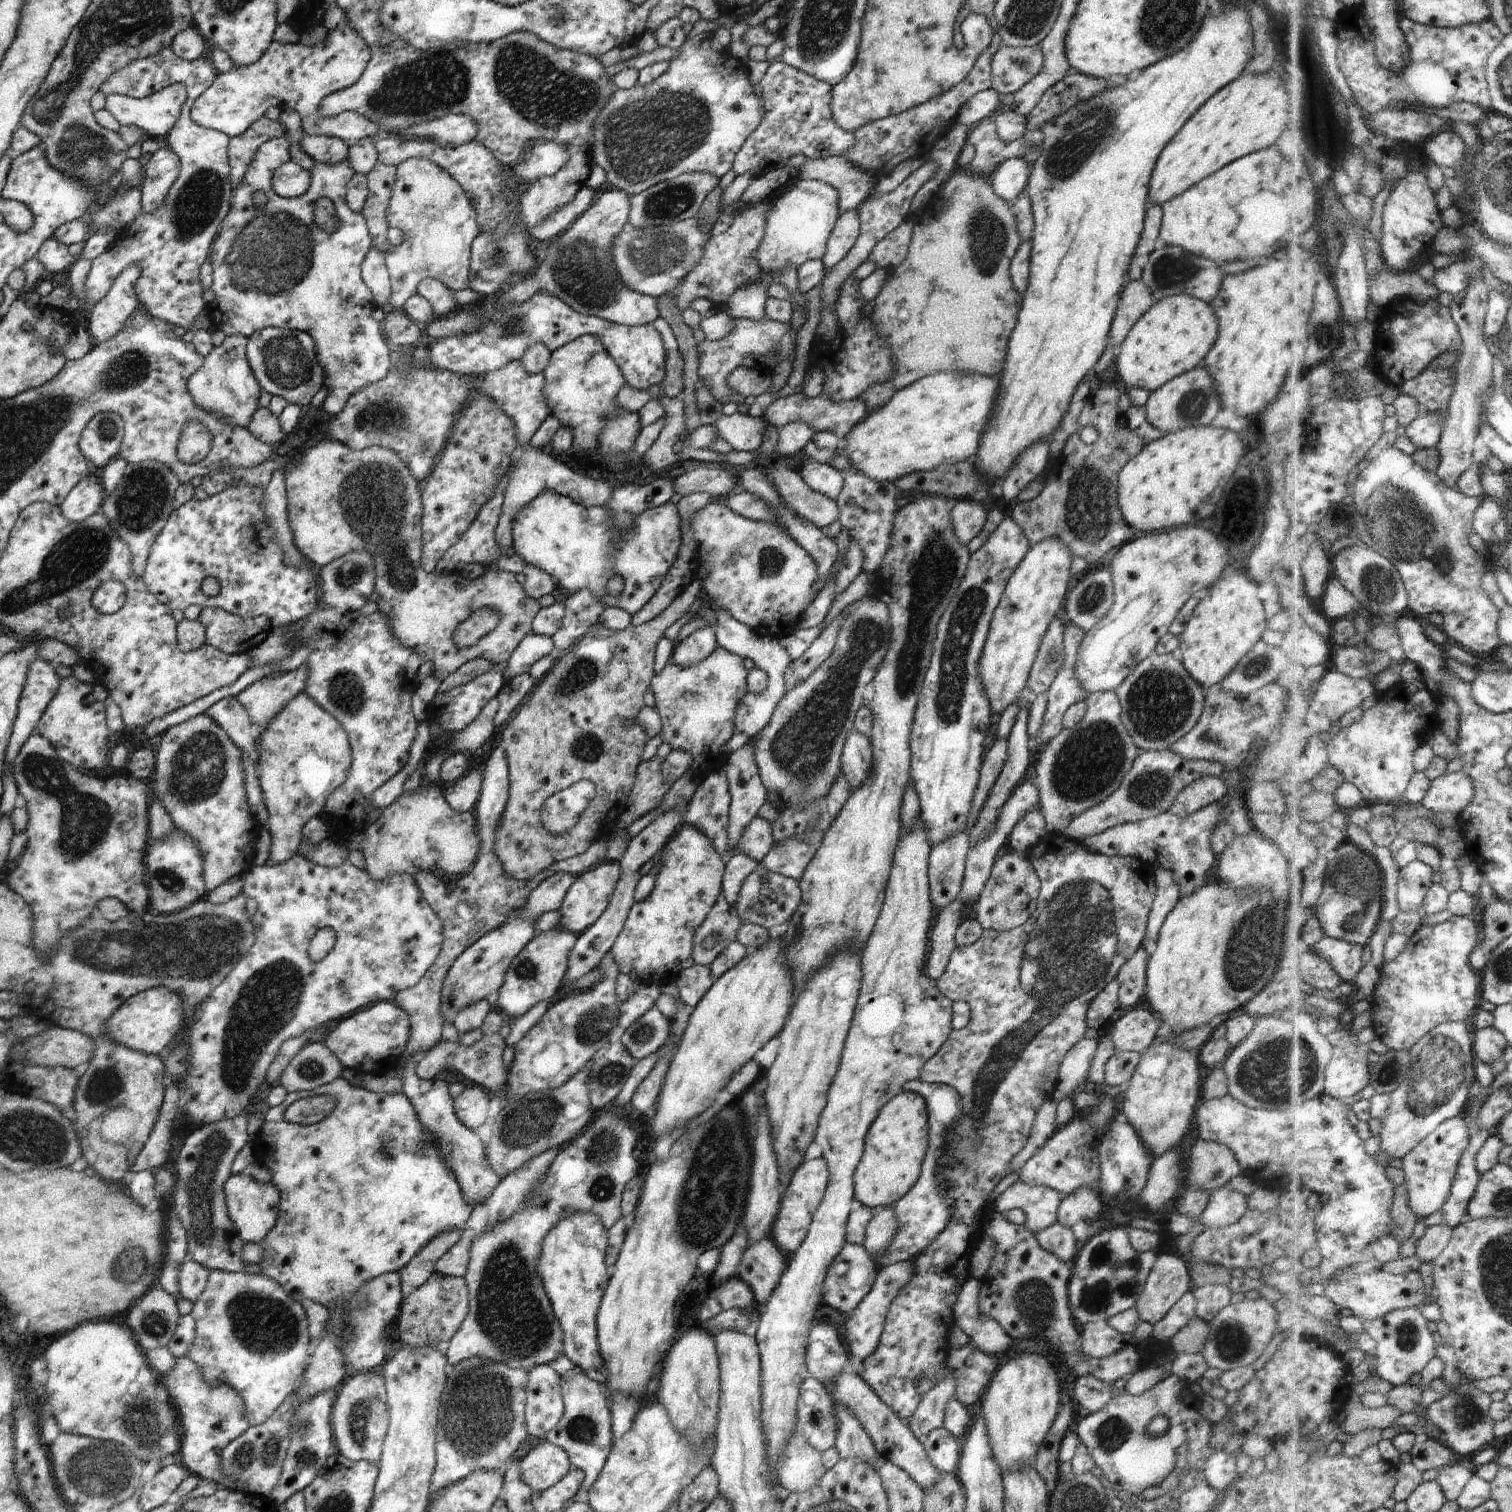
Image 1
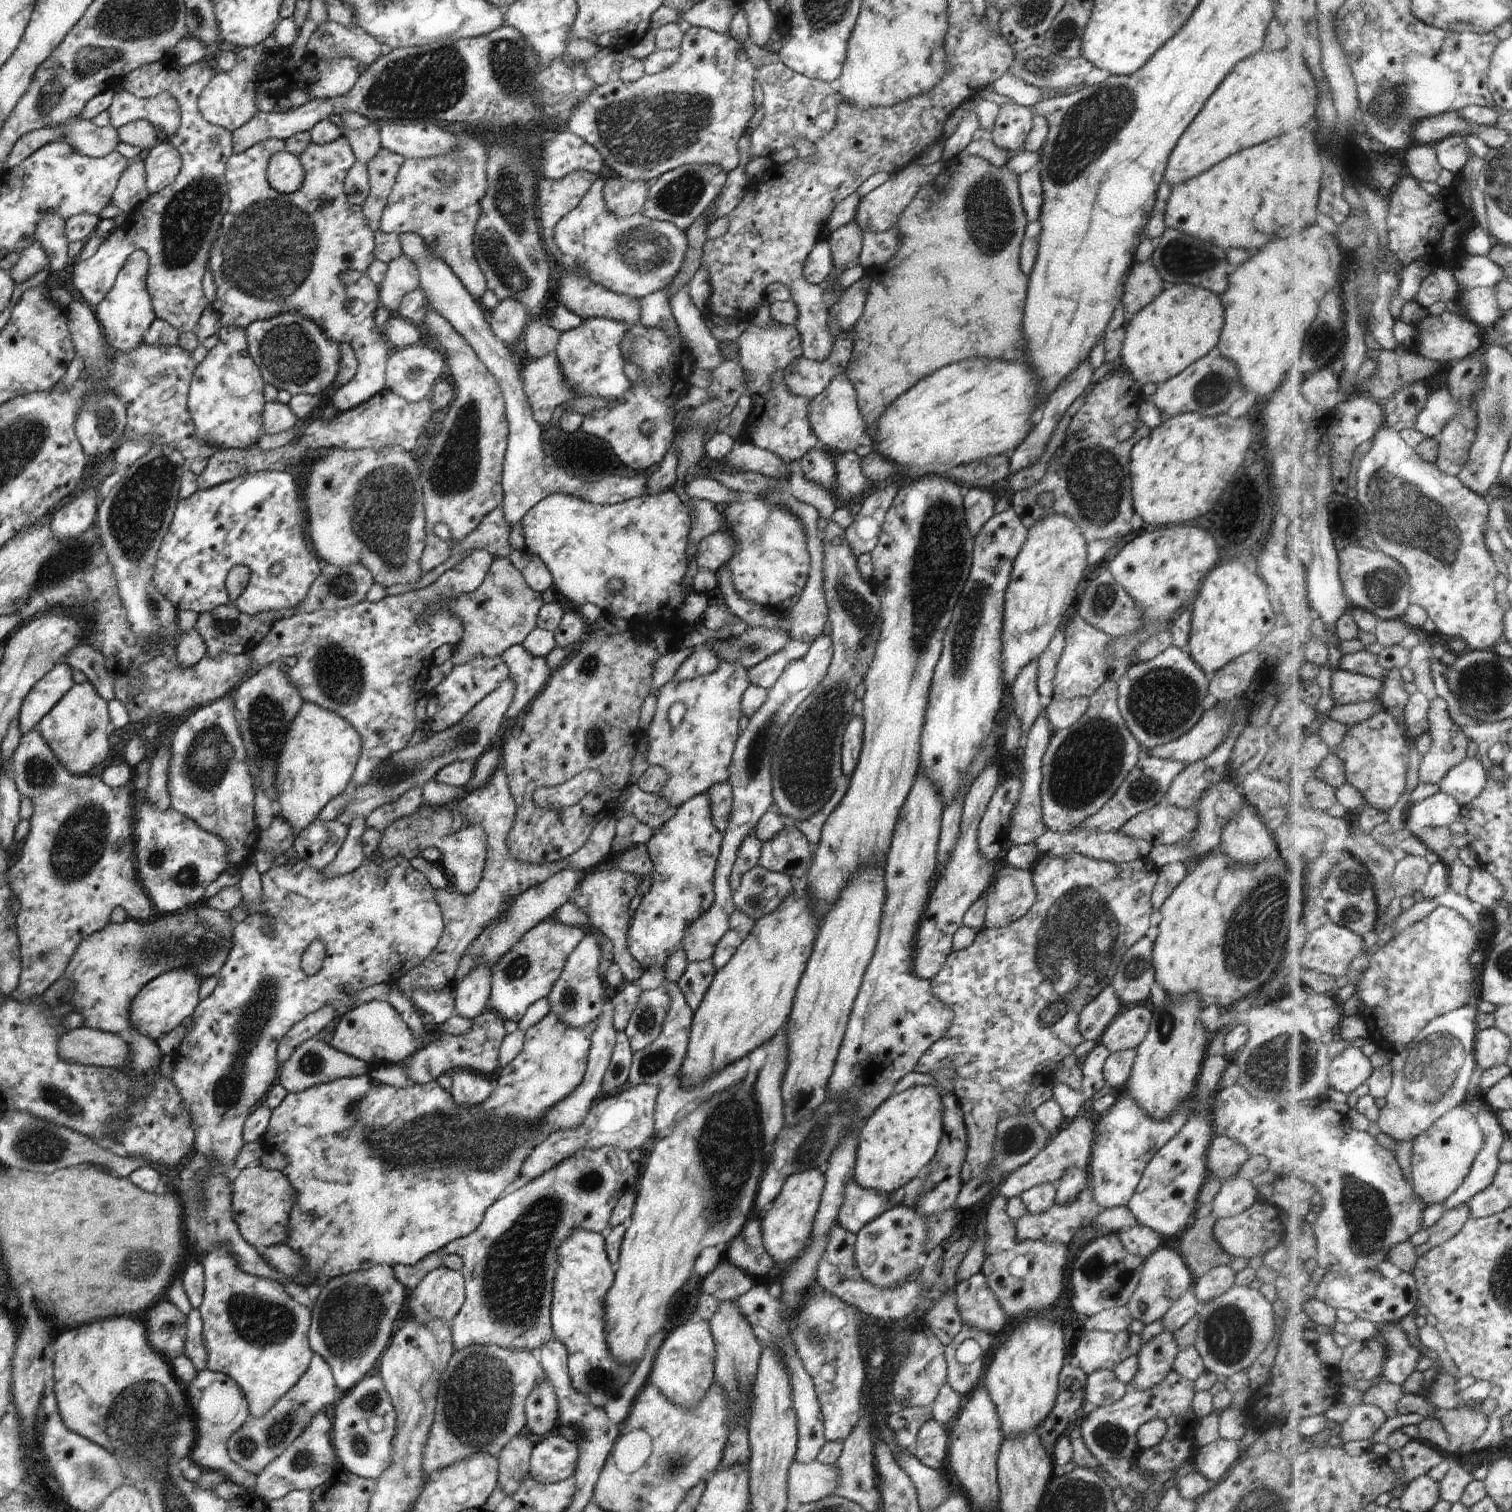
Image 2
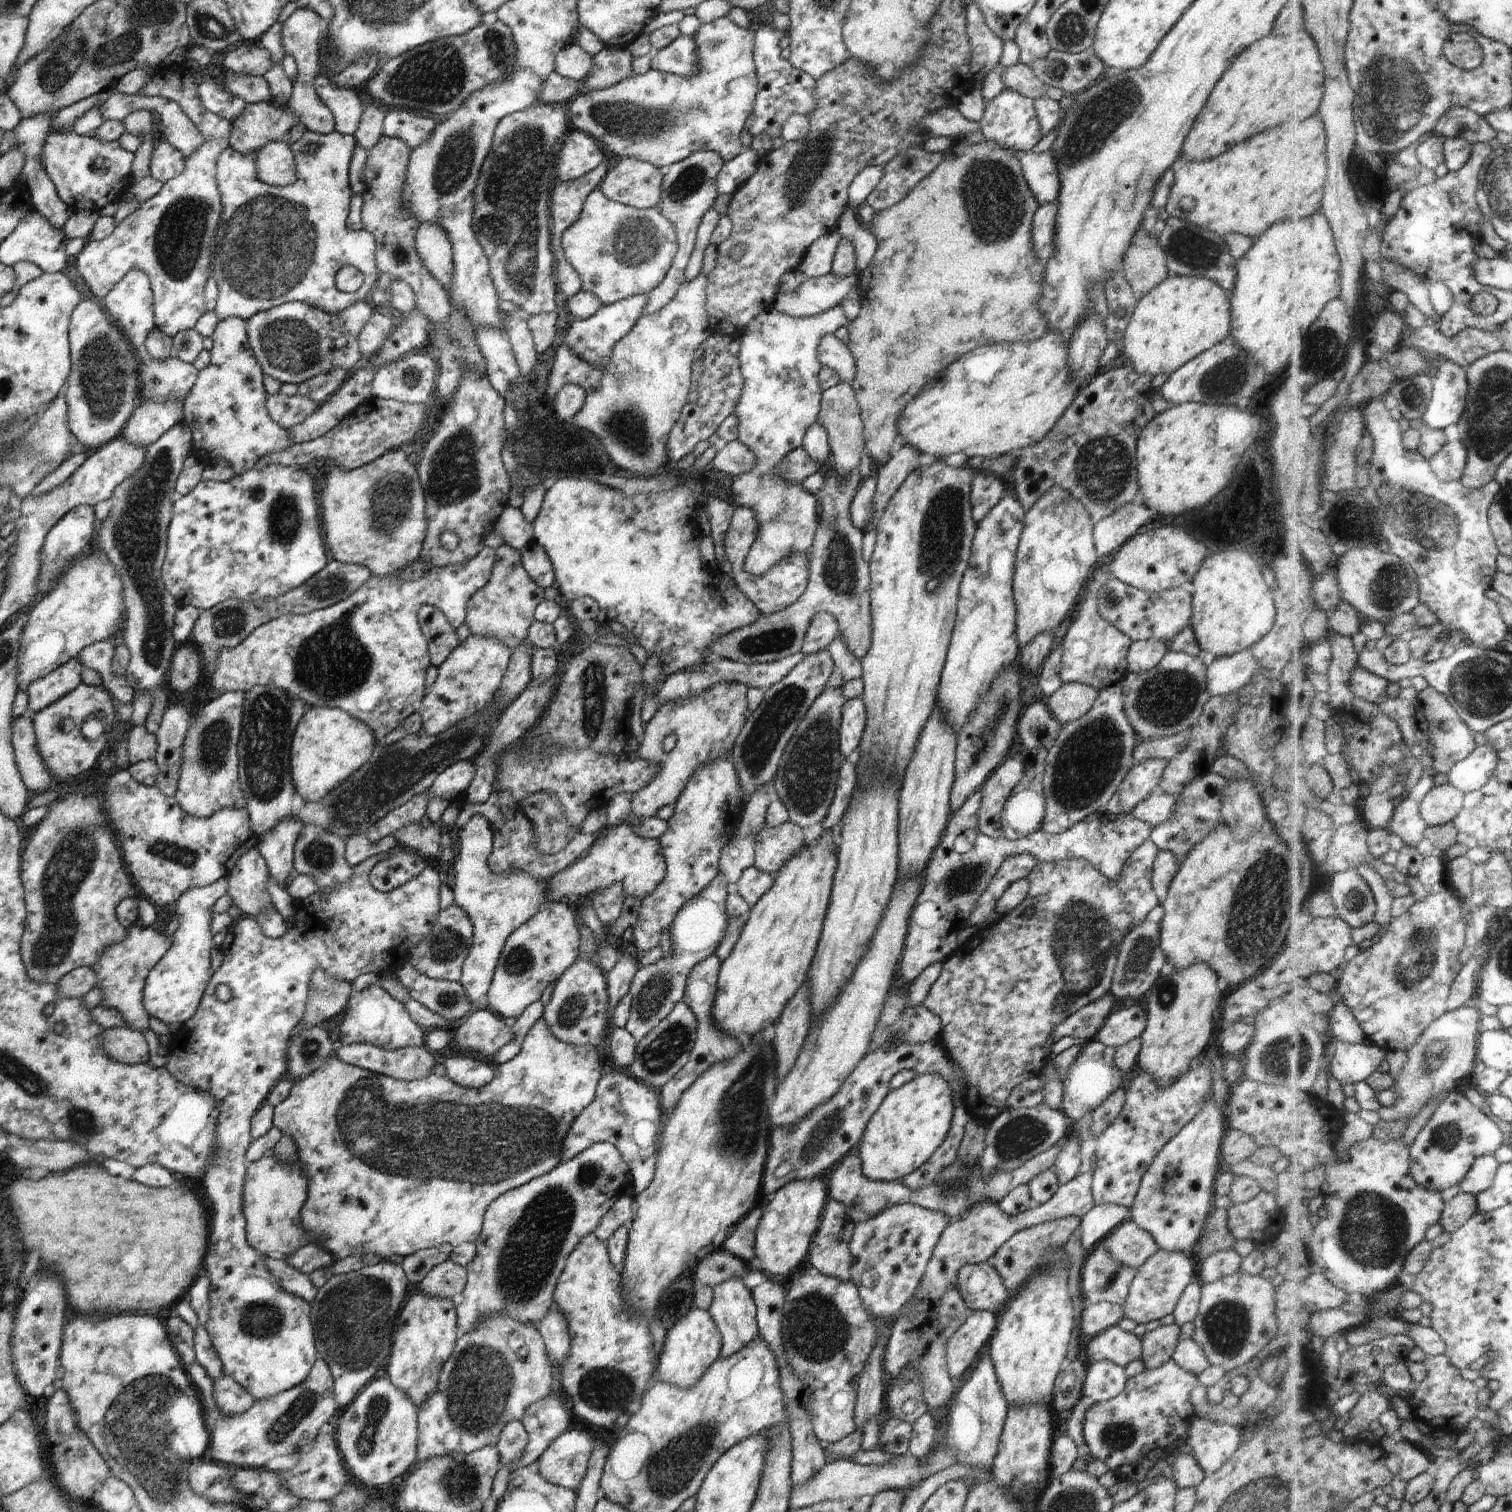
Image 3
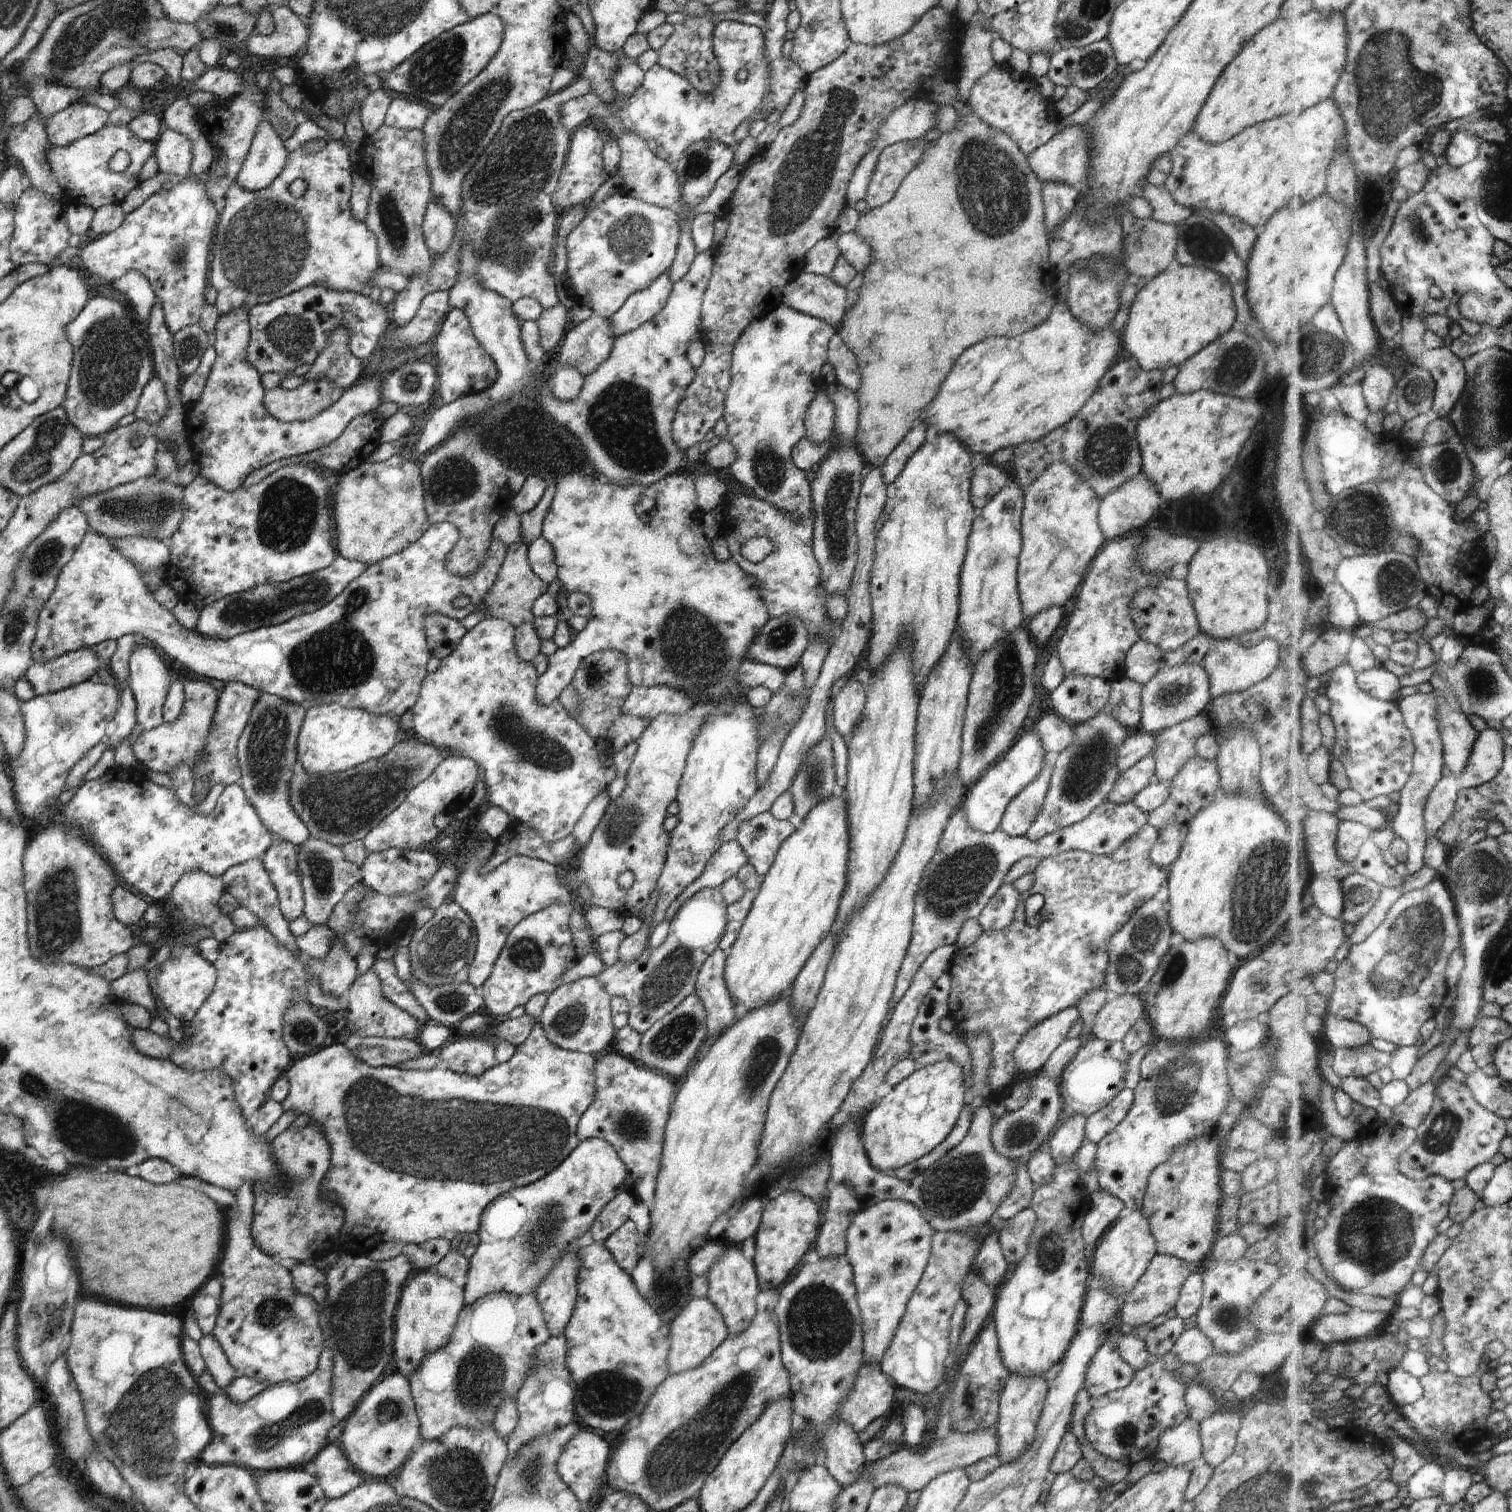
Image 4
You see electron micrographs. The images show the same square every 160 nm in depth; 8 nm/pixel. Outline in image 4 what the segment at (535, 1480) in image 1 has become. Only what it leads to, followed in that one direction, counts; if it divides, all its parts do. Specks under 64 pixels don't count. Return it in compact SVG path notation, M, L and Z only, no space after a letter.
M582 1426L572 1438L563 1446L556 1461L556 1470L565 1485L576 1495L580 1502L588 1502L592 1493L599 1488L605 1479L606 1468L609 1462L610 1445L612 1443L605 1436L600 1436L592 1430Z

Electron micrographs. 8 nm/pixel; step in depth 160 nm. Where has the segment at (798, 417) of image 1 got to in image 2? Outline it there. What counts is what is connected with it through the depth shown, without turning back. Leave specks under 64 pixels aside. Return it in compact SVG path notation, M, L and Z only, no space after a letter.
M845 373L837 374L824 392L809 400L807 417L820 444L829 450L854 451L857 446L867 441L867 426L859 411L857 392Z

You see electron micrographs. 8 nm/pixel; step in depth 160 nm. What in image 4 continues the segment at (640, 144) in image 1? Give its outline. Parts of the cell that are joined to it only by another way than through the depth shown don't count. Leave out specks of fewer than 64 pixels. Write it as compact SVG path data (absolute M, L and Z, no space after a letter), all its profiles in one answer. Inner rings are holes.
M720 21L719 23L716 23L713 26L712 31L712 38L713 38L713 50L716 57L716 60L719 64L720 69L720 78L718 81L718 84L716 85L716 88L709 93L701 93L698 92L685 78L682 78L681 76L678 76L675 72L672 72L671 70L665 69L663 66L660 66L658 63L656 63L650 70L645 72L643 81L641 82L641 87L634 92L634 94L628 95L618 95L616 97L616 100L610 101L609 103L604 102L594 91L585 94L581 97L576 97L575 99L569 100L568 102L565 102L560 107L560 122L565 126L565 129L568 129L569 132L574 131L578 126L584 124L588 118L598 118L602 124L606 125L606 128L610 130L611 136L615 136L616 139L621 137L624 133L629 131L630 133L633 133L640 139L642 139L646 144L648 145L648 148L660 159L665 160L670 166L674 164L677 160L680 160L682 158L682 155L684 154L684 151L695 142L700 141L718 141L719 143L724 143L728 145L728 148L732 148L732 150L736 150L738 142L736 142L735 138L733 137L733 134L735 130L747 119L750 117L755 117L756 115L759 116L758 119L766 120L766 116L768 116L767 111L764 113L761 112L763 109L763 98L767 95L767 92L769 91L768 88L768 77L769 77L769 70L768 70L768 62L765 61L764 56L764 49L765 49L765 42L763 37L763 32L760 30L759 27L756 25L747 25L744 23L739 23L738 21ZM740 70L746 70L748 72L748 76L744 82L739 82L736 79L736 74L740 72Z

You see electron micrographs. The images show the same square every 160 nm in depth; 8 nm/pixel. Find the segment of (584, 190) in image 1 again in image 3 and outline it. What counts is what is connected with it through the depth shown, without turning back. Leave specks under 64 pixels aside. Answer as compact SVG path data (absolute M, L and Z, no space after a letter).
M598 188L585 198L576 222L563 232L561 245L567 261L580 275L581 289L595 294L603 305L654 290L670 270L679 247L674 226L657 208L635 209L623 205L608 198Z

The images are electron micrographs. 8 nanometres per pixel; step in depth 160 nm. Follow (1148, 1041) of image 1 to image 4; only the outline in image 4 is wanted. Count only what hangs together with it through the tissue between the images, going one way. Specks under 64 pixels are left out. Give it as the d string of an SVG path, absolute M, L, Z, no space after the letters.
M1118 995L1114 1001L1107 1002L1096 1015L1092 1028L1092 1036L1100 1037L1107 1041L1122 1041L1132 1026L1144 1018L1145 1009L1144 1002L1141 1002L1139 996Z

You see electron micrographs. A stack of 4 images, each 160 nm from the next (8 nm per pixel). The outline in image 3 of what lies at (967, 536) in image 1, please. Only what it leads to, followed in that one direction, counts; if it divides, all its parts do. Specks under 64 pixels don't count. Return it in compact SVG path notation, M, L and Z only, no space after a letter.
M975 469L971 484L971 515L979 523L1004 497L1004 484L996 475Z

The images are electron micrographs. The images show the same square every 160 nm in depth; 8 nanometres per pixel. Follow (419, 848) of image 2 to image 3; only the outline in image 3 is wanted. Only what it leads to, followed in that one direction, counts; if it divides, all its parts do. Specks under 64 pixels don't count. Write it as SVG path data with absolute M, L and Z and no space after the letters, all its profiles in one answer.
M473 816L462 825L458 836L460 846L454 860L454 902L466 912L473 924L473 944L461 966L459 980L472 1004L480 1002L482 996L487 994L506 939L548 901L545 894L545 882L548 879L537 881L522 871L511 875L497 875L489 870L487 862L493 849L493 836L486 818Z

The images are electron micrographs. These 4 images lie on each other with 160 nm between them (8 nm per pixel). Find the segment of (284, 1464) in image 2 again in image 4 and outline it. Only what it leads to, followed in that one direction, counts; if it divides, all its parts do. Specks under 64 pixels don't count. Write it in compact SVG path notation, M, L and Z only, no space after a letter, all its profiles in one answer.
M338 1442L324 1445L302 1470L316 1478L328 1501L348 1494L367 1479L346 1458Z

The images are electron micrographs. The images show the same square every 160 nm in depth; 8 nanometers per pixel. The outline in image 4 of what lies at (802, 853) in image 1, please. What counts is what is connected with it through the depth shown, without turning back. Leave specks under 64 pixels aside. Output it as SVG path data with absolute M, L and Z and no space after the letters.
M766 811L738 825L735 840L747 854L750 863L759 875L763 877L770 870L780 845L795 831L794 825L789 820L777 819L770 811Z

